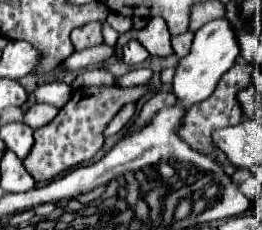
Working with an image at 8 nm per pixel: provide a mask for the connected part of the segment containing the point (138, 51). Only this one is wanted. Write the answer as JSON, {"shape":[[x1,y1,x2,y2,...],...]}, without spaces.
{"shape":[[136,39,128,41,122,51,124,51,124,63,128,63,128,65,138,65,148,57,148,51]]}

